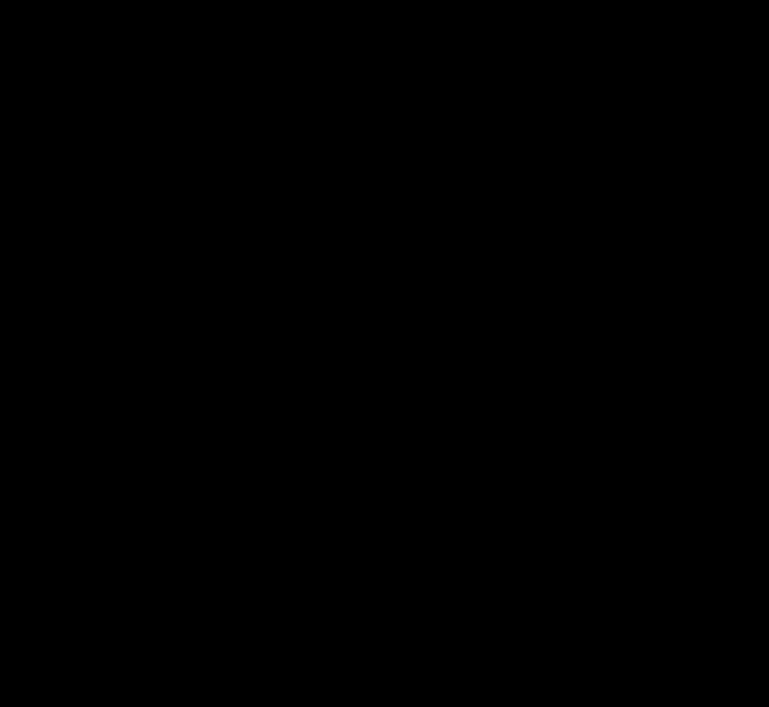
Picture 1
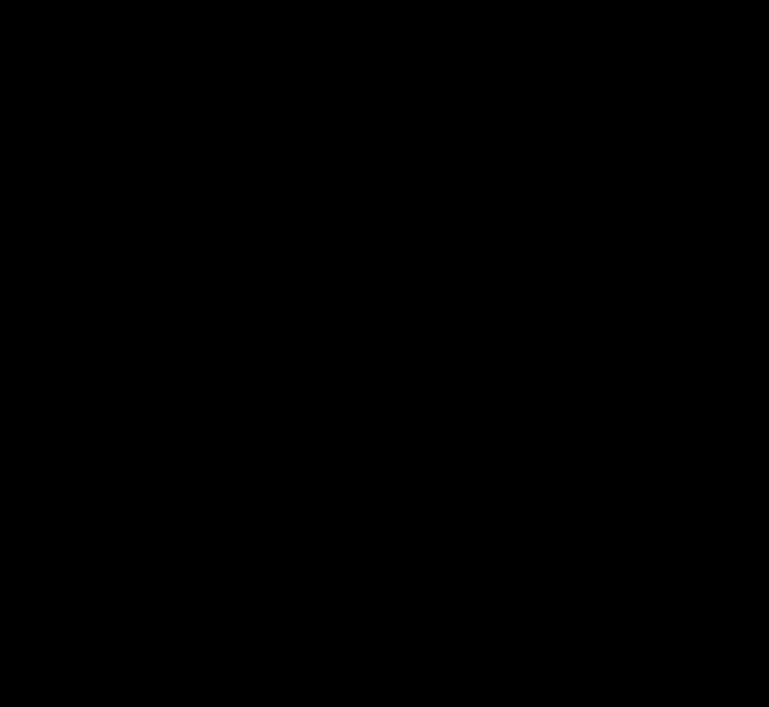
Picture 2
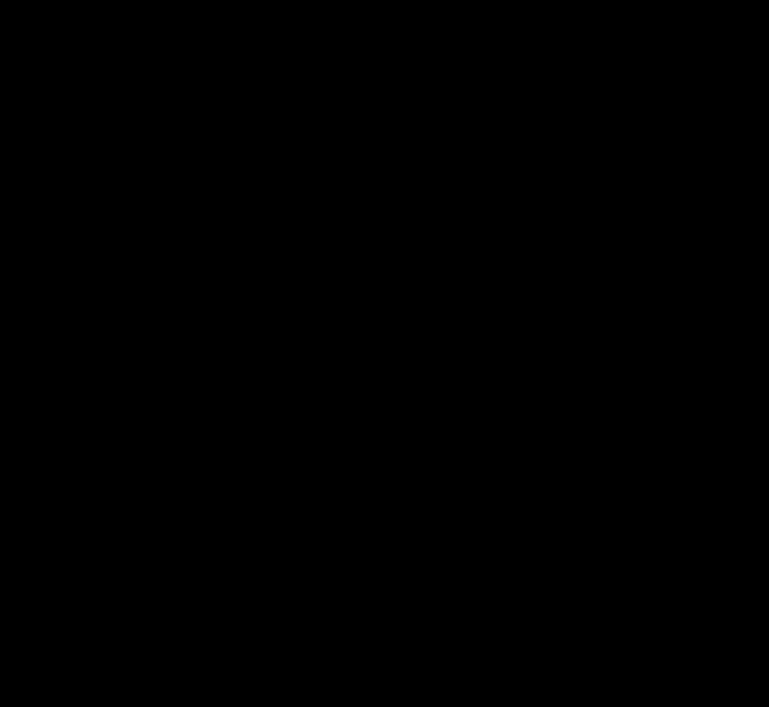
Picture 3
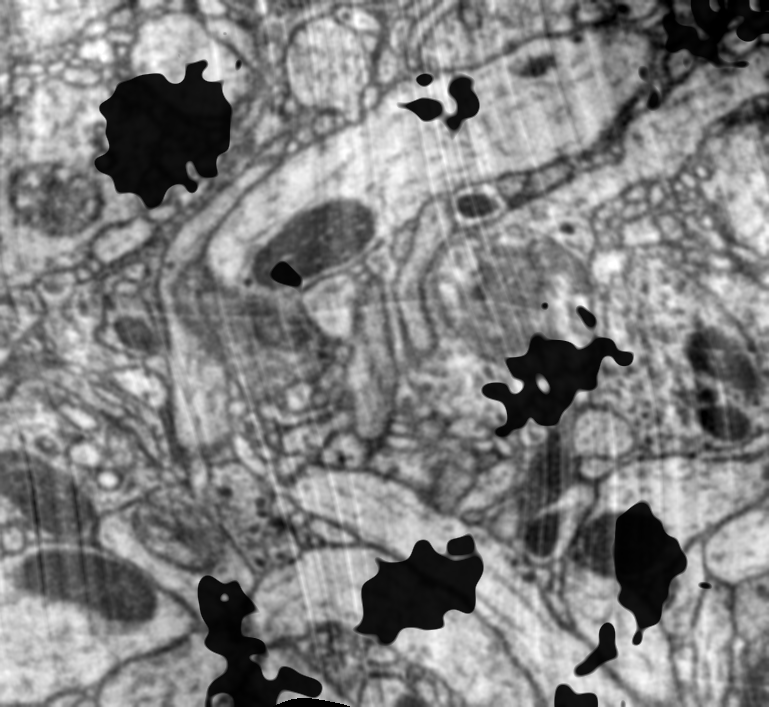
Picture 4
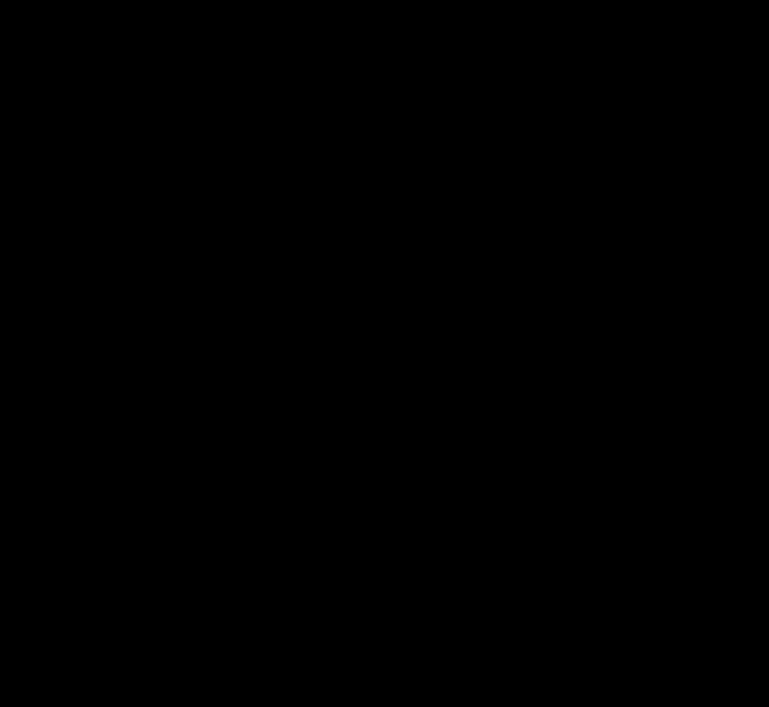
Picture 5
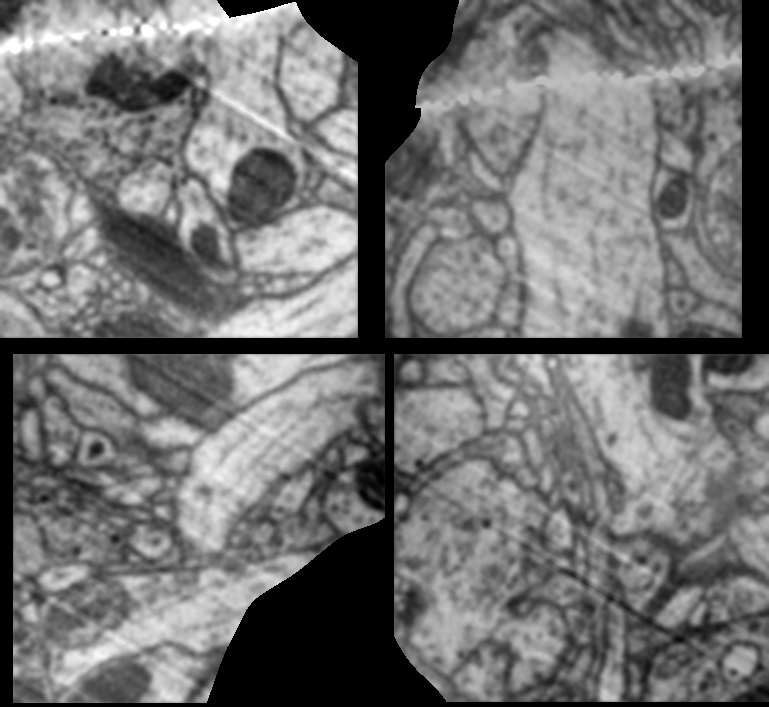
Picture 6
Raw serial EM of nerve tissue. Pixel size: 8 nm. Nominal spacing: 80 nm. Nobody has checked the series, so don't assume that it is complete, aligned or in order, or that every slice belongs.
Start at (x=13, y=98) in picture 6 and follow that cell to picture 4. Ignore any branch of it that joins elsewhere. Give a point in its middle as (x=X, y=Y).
(x=612, y=261)

